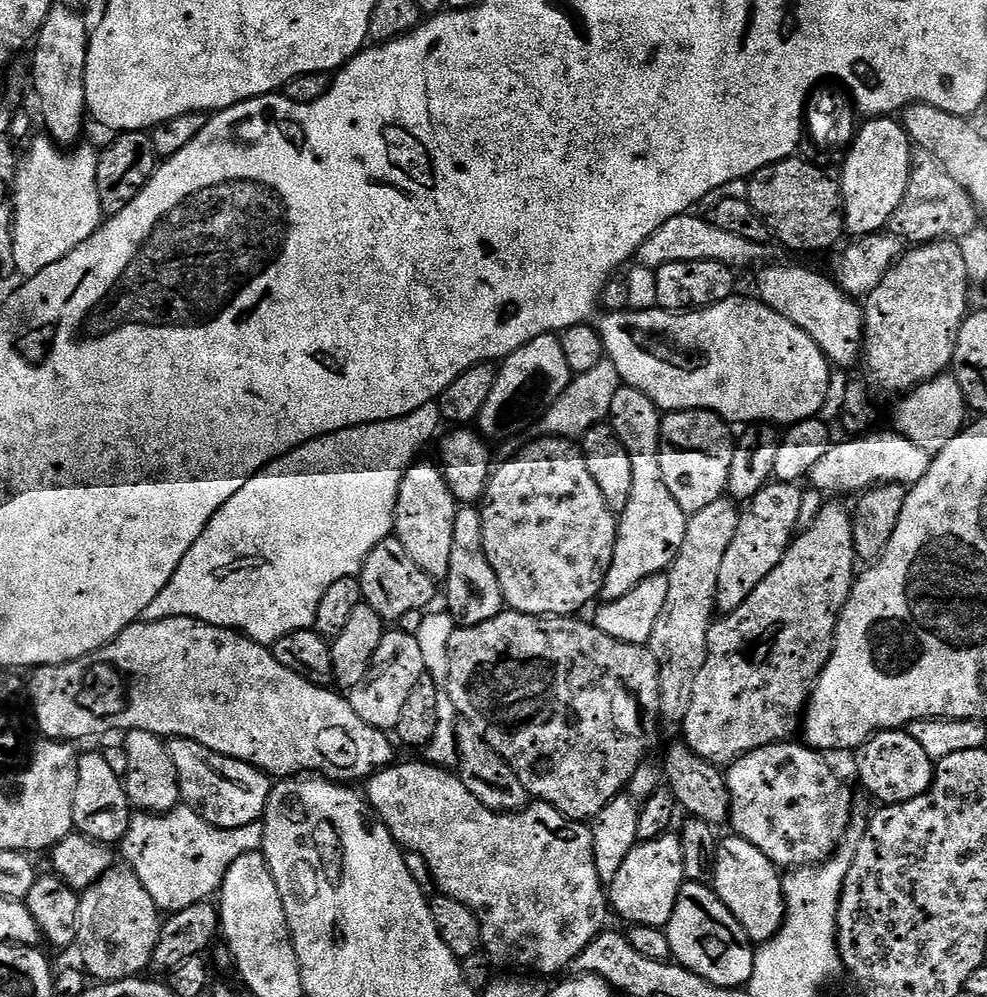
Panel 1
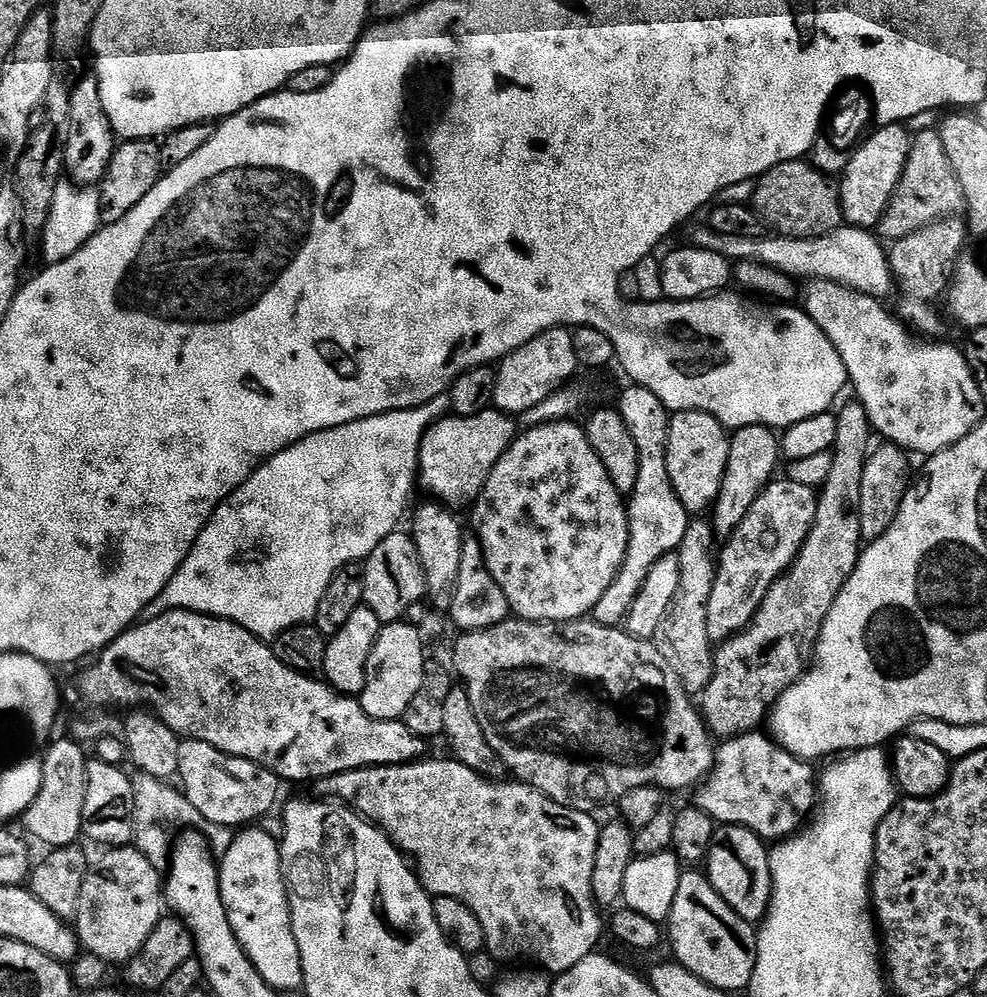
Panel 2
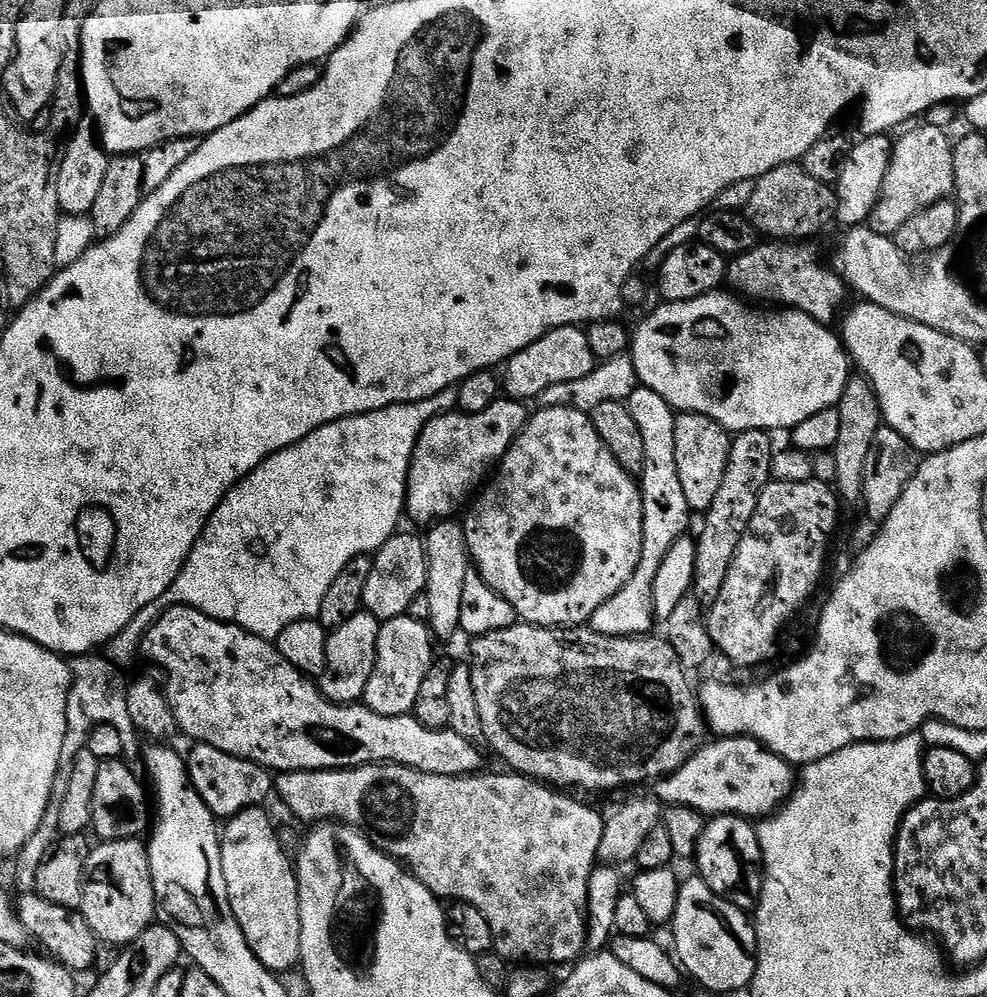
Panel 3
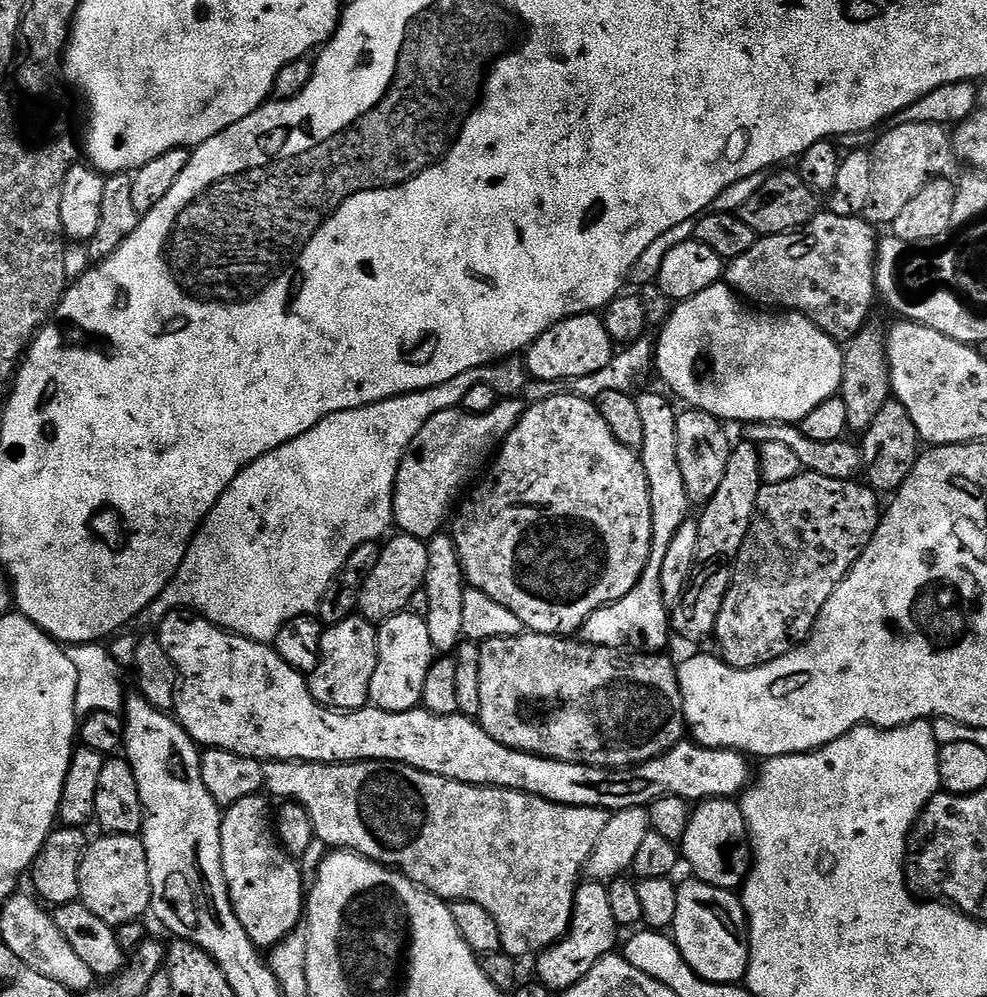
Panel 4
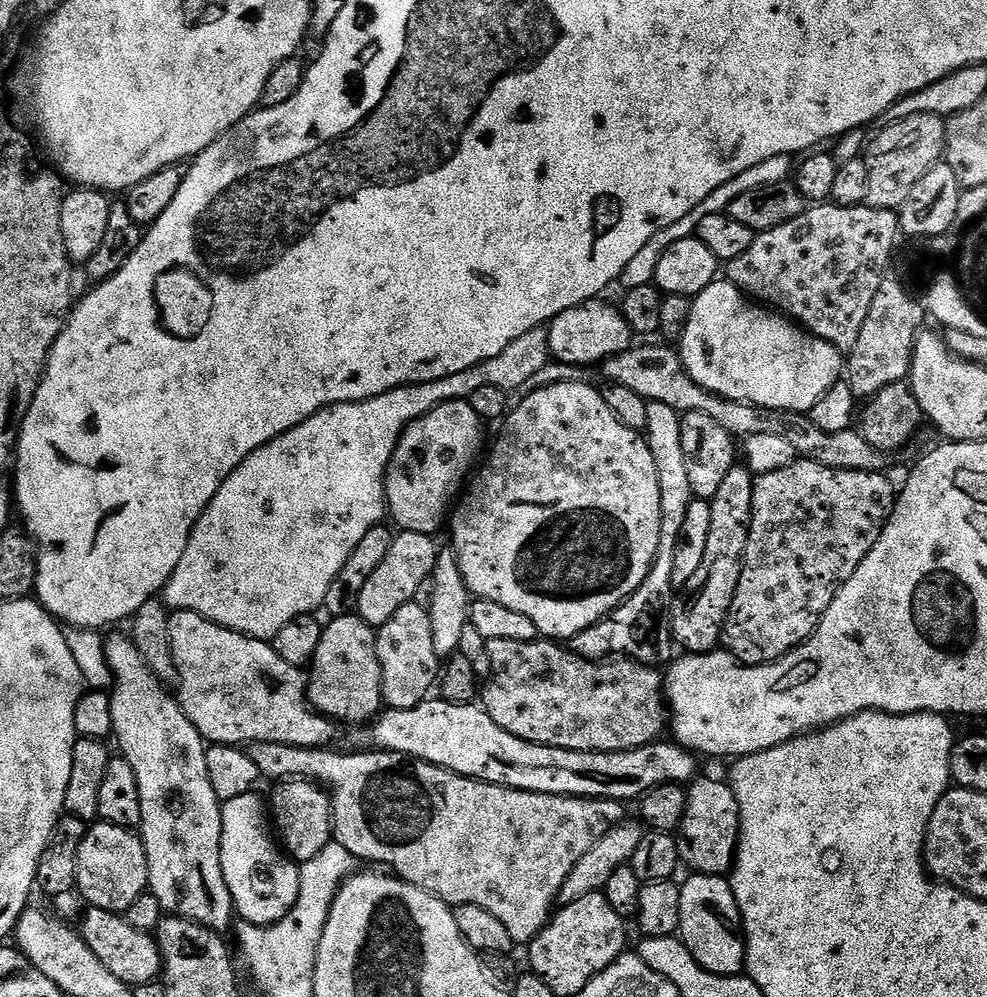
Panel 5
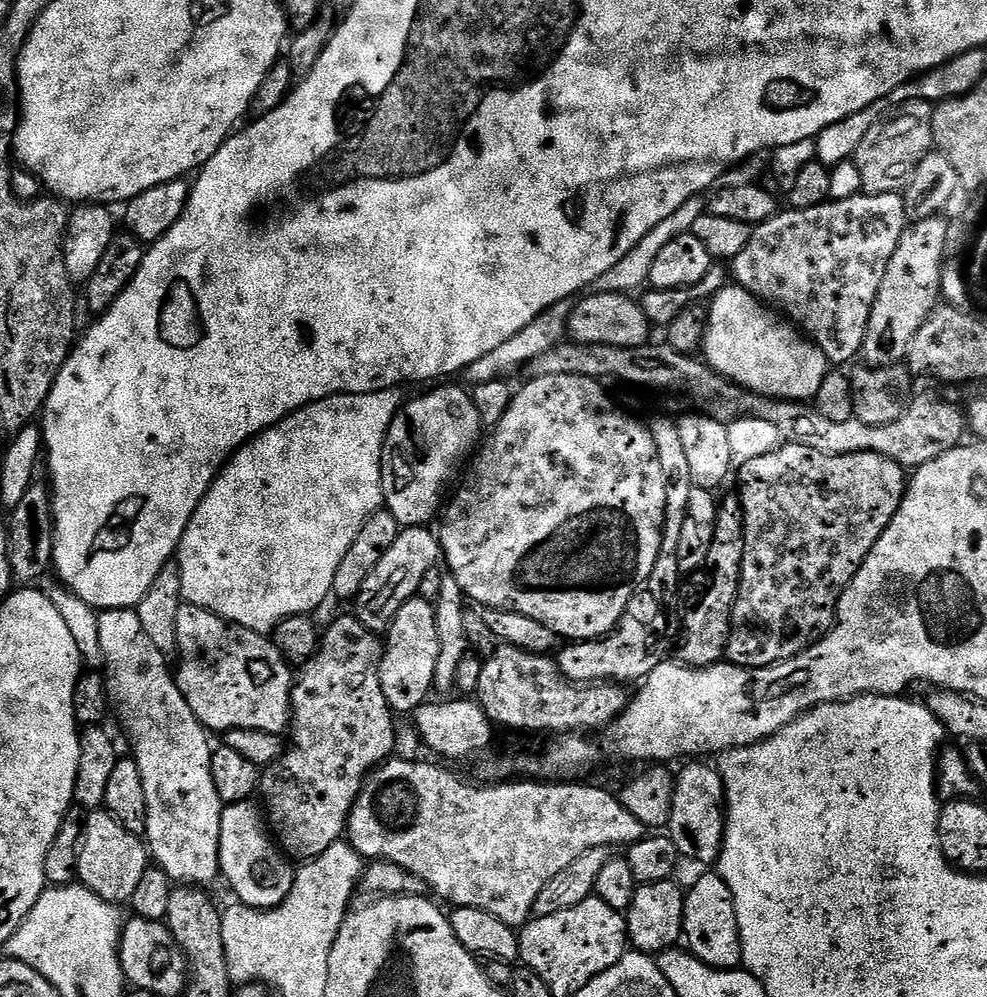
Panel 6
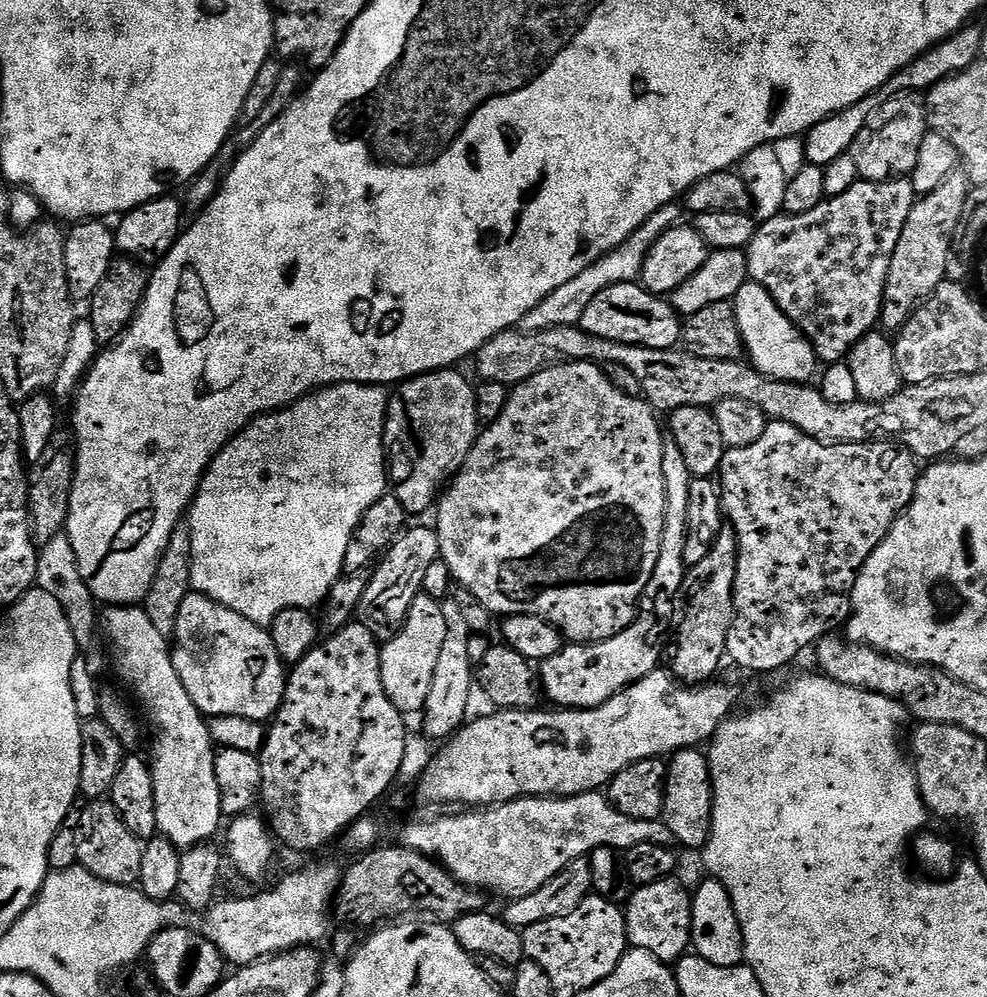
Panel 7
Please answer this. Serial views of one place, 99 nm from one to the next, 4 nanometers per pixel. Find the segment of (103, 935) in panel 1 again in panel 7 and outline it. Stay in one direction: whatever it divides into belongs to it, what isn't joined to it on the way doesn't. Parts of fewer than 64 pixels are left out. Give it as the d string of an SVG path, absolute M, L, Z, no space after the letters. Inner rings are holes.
M101 798L83 805L82 826L78 830L79 867L111 884L135 885L142 870L144 844L126 830L111 799Z

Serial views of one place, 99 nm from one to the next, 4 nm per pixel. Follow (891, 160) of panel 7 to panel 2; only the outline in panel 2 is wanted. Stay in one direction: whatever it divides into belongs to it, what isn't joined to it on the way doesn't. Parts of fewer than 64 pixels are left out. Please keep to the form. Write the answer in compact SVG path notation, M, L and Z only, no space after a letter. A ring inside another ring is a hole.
M935 131L915 133L902 178L874 232L881 241L895 242L906 238L906 234L914 234L914 230L930 226L935 220L946 220L964 211L962 186L958 186L958 178L946 158L939 135Z

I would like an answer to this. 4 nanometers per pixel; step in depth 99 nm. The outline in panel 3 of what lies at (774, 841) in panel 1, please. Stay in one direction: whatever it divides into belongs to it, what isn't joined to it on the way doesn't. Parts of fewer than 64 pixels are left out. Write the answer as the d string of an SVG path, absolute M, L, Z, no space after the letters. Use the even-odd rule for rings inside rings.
M725 736L701 744L685 764L655 781L654 795L665 806L686 806L708 818L763 818L791 796L793 787L794 768L788 761L749 736Z

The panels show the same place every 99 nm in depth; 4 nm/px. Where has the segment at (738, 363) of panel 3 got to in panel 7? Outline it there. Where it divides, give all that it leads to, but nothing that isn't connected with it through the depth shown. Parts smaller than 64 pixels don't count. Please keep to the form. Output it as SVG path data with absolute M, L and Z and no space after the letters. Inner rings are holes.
M751 282L744 284L742 290L738 290L734 307L740 338L752 367L764 376L791 384L811 381L817 375L818 361L811 342L792 325L786 314L782 314L782 310L778 310L767 290Z

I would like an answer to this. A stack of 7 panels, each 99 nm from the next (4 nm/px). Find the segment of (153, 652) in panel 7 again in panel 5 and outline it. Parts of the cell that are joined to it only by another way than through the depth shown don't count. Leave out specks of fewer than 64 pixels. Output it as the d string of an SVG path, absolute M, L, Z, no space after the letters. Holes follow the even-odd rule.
M108 636L105 639L105 656L112 671L110 687L110 714L114 718L112 736L120 743L119 755L134 766L134 778L138 778L138 798L142 798L142 818L138 835L144 842L148 859L148 886L150 894L161 904L164 914L193 920L221 934L227 933L234 924L232 895L226 886L220 861L222 838L222 802L210 786L210 774L206 774L206 741L186 718L180 701L160 683L150 670L146 658L138 654L134 642L127 636Z

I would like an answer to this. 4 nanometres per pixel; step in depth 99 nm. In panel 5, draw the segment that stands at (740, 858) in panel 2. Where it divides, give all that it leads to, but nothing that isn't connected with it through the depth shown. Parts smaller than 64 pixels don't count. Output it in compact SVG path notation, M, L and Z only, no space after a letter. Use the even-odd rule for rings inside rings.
M697 778L687 785L686 814L682 814L682 822L675 833L680 851L680 863L685 869L702 876L727 877L736 862L736 848L740 845L740 811L738 798L734 798L731 783L720 780L703 780Z

